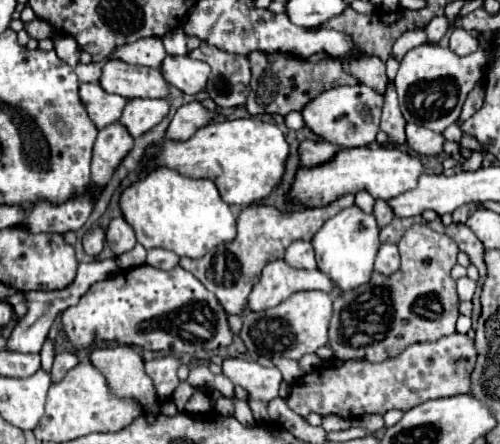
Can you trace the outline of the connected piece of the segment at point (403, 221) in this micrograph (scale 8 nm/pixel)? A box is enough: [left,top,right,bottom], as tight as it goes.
[380,216,424,244]

